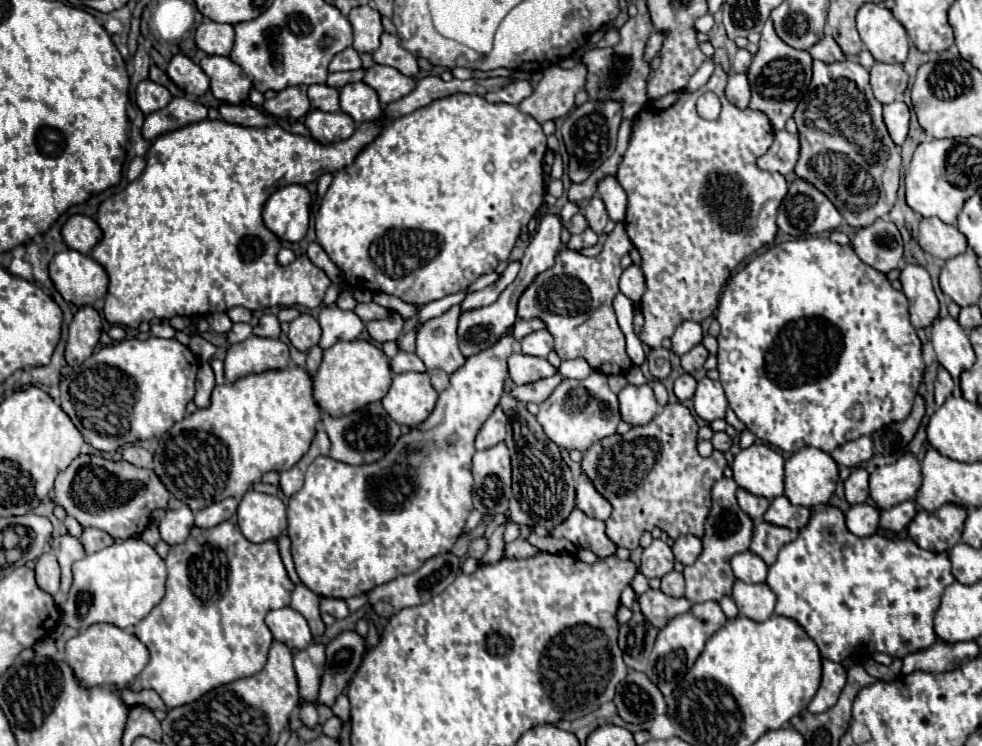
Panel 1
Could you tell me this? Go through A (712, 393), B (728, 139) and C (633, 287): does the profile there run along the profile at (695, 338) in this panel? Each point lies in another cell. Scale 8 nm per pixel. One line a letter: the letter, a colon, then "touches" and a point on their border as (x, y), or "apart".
A: apart
B: touches (684, 321)
C: apart

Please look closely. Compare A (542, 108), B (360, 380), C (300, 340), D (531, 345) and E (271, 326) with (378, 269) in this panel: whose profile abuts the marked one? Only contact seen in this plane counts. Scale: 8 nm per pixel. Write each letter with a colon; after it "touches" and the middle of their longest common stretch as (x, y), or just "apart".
A: touches (529, 115)
B: apart
C: apart
D: apart
E: apart

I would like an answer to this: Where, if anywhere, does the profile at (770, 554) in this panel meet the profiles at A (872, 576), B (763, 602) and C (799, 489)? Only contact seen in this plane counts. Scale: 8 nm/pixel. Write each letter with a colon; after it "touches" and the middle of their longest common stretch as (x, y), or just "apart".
A: touches (782, 547)
B: apart
C: apart

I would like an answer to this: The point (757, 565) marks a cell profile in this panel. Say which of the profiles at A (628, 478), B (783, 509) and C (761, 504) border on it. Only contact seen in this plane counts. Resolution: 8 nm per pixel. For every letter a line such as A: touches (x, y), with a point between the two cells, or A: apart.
A: apart
B: apart
C: apart

